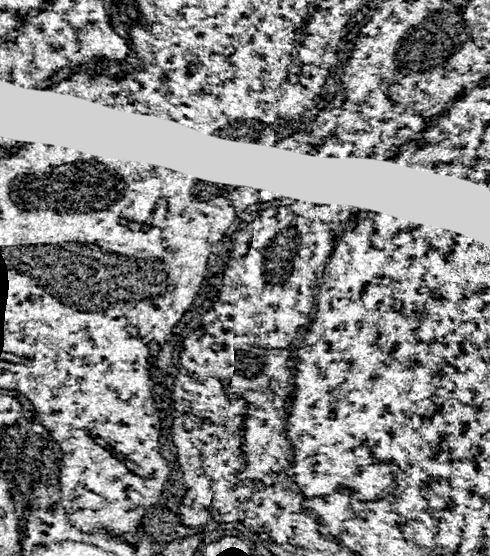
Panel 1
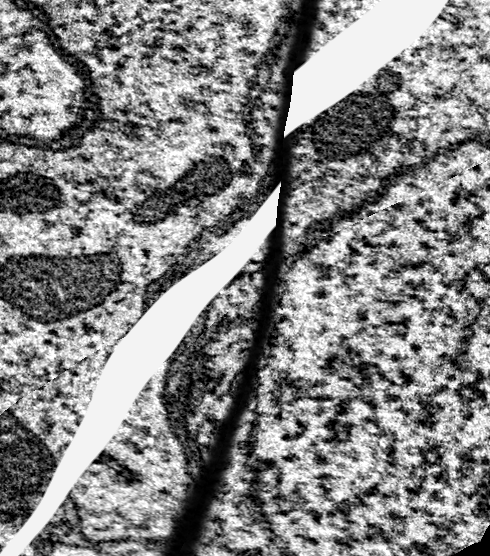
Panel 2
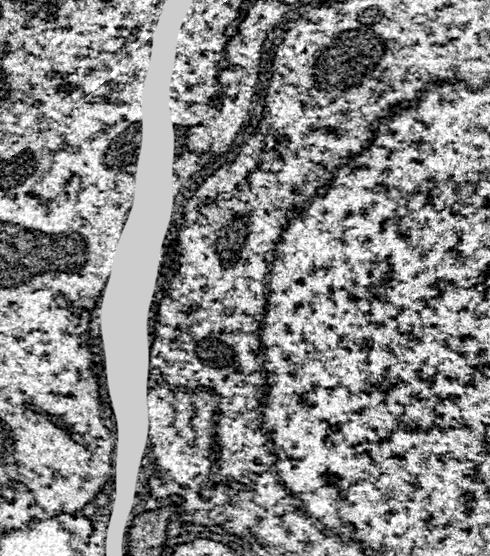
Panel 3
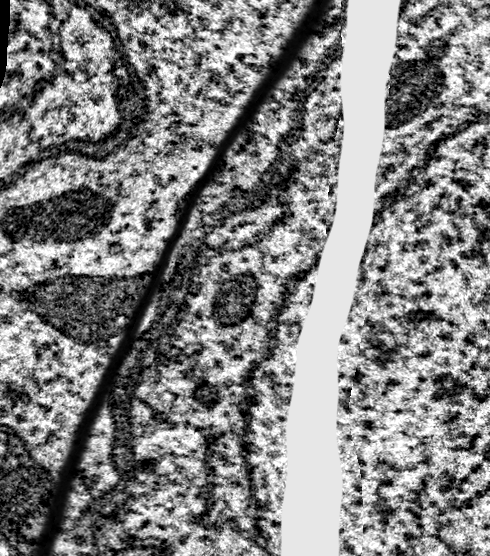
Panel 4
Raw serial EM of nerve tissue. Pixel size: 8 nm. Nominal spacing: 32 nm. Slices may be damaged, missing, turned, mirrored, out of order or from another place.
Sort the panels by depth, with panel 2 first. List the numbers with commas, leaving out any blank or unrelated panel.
2, 4, 1, 3

